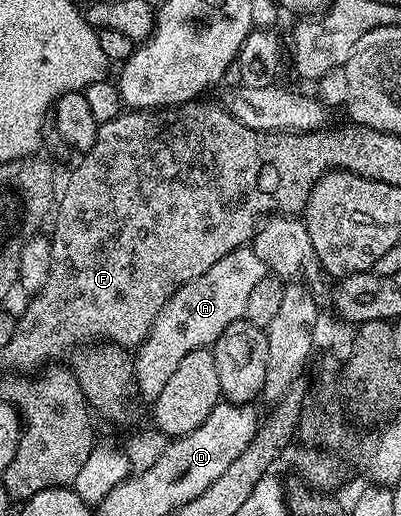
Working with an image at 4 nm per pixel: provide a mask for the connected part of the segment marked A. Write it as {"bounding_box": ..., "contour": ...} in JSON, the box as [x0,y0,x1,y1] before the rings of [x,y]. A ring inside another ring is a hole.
{"bounding_box":[132,246,265,401],"contour":[[[252,246],[236,247],[227,253],[227,257],[215,261],[203,277],[187,281],[187,285],[180,287],[165,302],[159,317],[155,317],[151,325],[148,337],[136,348],[132,360],[136,390],[137,387],[141,390],[146,401],[157,399],[159,393],[163,393],[163,385],[167,385],[171,373],[175,373],[175,365],[179,365],[187,353],[212,348],[227,325],[245,318],[247,300],[265,274],[265,265],[255,255]]]}

